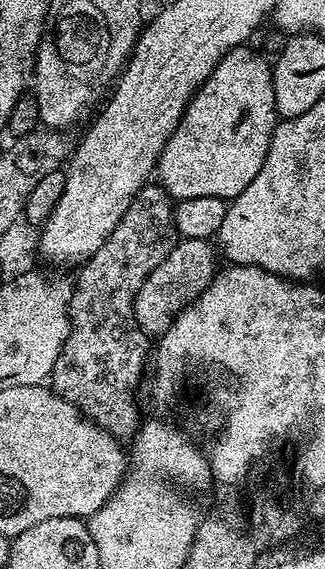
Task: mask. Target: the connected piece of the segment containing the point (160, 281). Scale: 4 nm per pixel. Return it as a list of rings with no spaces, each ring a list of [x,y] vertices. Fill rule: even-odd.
[[[178,239],[173,245],[171,254],[159,262],[159,266],[153,272],[151,289],[157,300],[149,300],[149,288],[142,286],[133,300],[133,313],[138,324],[150,334],[163,334],[173,325],[175,312],[192,304],[207,290],[207,286],[213,281],[219,271],[217,264],[218,253],[213,253],[214,245],[207,240]]]

